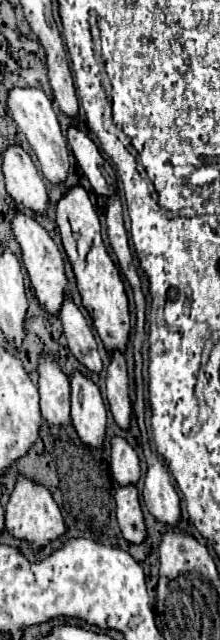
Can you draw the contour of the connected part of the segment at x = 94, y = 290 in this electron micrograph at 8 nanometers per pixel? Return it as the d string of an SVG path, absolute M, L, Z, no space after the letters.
M81 185L71 187L67 195L59 199L55 215L57 215L55 219L61 233L63 249L73 265L83 305L89 311L101 341L105 343L107 351L113 351L113 349L125 351L125 345L129 339L129 301L127 301L127 293L125 293L119 269L111 261L103 245L99 217L89 199L89 193Z

